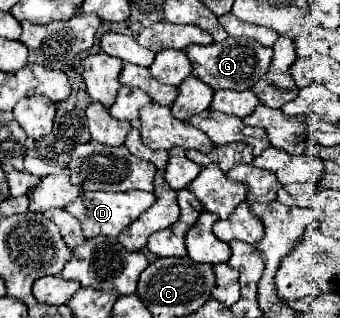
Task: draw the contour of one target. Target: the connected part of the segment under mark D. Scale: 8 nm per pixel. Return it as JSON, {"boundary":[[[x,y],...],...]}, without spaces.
{"boundary":[[[131,190],[131,192],[81,192],[75,202],[65,206],[65,210],[81,222],[85,238],[95,238],[95,236],[101,236],[101,234],[103,236],[119,236],[147,208],[151,208],[153,202],[155,202],[155,194],[153,192],[141,192],[141,190]]]}

